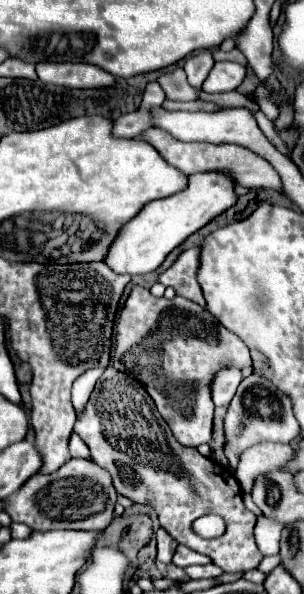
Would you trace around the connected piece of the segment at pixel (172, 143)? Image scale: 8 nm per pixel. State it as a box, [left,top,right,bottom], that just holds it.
[140,128,282,192]

